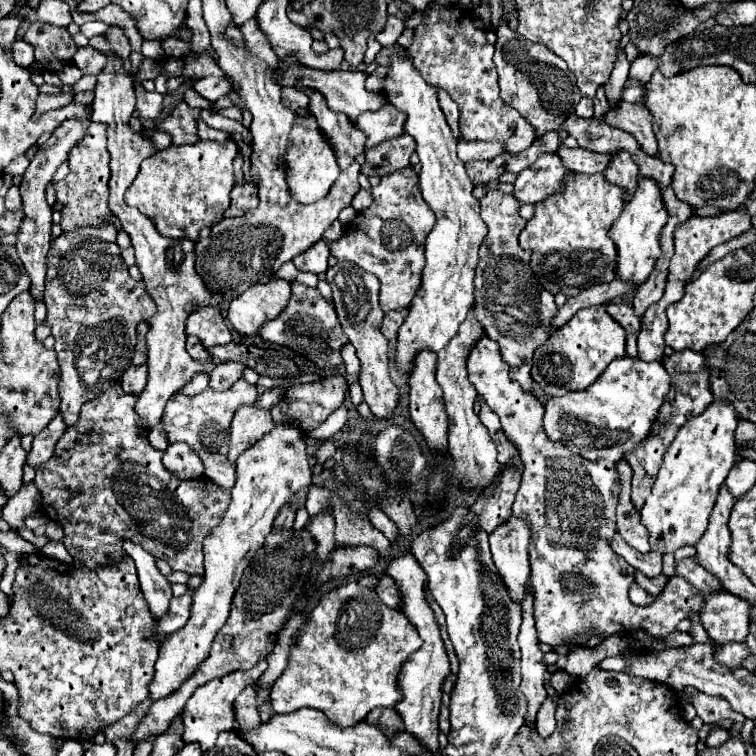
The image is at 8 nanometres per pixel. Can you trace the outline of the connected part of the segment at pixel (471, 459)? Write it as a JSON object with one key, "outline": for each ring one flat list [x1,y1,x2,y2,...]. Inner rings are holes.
{"outline":[[470,312,468,318,462,322,458,334,450,340,446,350,440,350,438,354,438,372,436,380,440,388,444,390,444,406,448,412,448,448,456,460,456,476,462,480,464,488,480,488,484,490,488,484,492,484,500,474,500,464,496,460,496,446,492,444,492,438,486,430,486,426,480,422,478,414,474,412,476,402,476,388,470,384,466,376,466,356,468,350,484,336,482,324,474,318]]}

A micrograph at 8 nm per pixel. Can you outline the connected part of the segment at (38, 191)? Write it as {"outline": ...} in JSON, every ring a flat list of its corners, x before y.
{"outline":[[74,118,64,120,52,132,50,140,44,142,42,146,38,146,38,154,30,162,30,166,24,174,24,180,20,184,20,194,22,194,22,200,24,200,24,220,22,220,22,226,16,234,18,236,16,250,18,250,18,256,20,256,28,276,32,278,30,292,32,292,34,300,38,300,38,302,44,298,44,272,46,272,46,262,48,262,48,248,50,248,50,242,52,242,52,236,50,236,52,208,46,202,46,186,50,184,56,168,68,158,68,152,84,138,84,132,86,132,88,124,90,124,90,118,88,120,74,120]]}

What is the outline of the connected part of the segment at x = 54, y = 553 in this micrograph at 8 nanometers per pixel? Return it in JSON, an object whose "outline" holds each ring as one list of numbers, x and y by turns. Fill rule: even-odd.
{"outline":[[50,540,44,548,40,548,40,552,42,552,44,556,54,558,54,560,60,560,60,562,64,562,64,564,74,564,74,558,68,554,68,550,64,548,62,542,54,542,54,540]]}

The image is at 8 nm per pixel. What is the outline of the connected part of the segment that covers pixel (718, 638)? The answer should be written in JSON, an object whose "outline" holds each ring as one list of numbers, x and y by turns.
{"outline":[[730,592,706,594,706,606,700,610,700,622,716,644,744,642,748,636,748,616,752,604]]}

